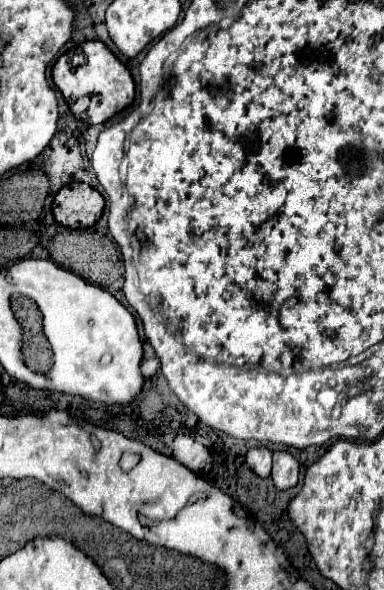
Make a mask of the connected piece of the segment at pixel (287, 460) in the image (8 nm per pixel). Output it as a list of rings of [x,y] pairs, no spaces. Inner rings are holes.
[[[276,451],[274,453],[274,465],[272,465],[272,481],[276,489],[286,491],[298,483],[300,477],[300,465],[288,451]]]

